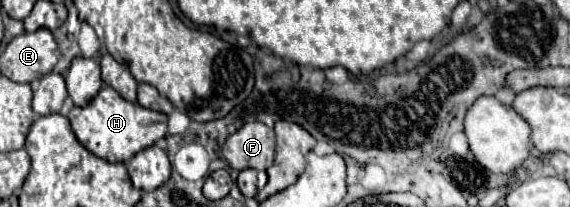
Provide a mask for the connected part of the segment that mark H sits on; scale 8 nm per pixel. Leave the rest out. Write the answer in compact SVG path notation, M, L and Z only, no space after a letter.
M104 86L88 106L74 106L68 114L70 126L78 138L78 142L90 150L92 154L108 160L108 162L128 162L136 152L152 146L156 140L166 136L166 114L142 108L140 104L132 104L124 100L116 90Z

